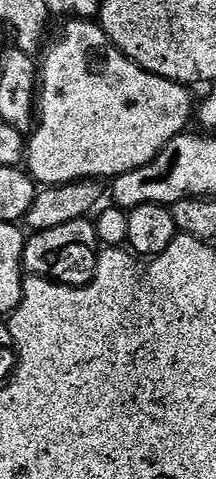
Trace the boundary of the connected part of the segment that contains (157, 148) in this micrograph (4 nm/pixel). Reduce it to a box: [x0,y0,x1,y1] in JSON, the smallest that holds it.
[27,18,195,186]

